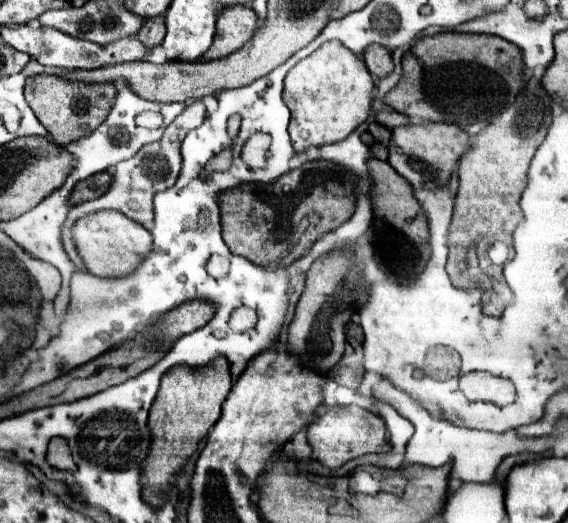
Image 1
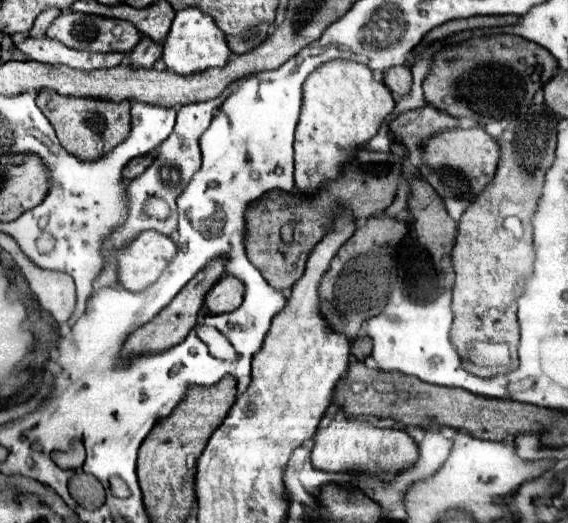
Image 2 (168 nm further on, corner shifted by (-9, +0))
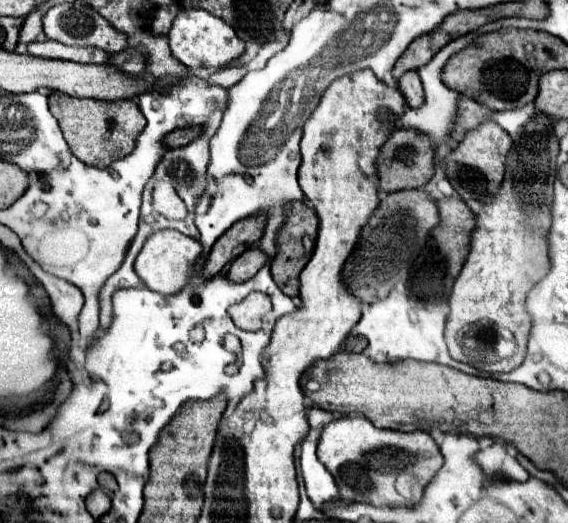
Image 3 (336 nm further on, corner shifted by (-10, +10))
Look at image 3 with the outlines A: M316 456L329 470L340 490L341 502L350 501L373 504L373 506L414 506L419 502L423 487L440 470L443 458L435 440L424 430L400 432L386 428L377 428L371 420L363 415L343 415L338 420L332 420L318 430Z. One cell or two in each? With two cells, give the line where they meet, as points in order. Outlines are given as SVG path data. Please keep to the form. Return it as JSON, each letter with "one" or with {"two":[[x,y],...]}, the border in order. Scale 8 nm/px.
{"A":"one"}

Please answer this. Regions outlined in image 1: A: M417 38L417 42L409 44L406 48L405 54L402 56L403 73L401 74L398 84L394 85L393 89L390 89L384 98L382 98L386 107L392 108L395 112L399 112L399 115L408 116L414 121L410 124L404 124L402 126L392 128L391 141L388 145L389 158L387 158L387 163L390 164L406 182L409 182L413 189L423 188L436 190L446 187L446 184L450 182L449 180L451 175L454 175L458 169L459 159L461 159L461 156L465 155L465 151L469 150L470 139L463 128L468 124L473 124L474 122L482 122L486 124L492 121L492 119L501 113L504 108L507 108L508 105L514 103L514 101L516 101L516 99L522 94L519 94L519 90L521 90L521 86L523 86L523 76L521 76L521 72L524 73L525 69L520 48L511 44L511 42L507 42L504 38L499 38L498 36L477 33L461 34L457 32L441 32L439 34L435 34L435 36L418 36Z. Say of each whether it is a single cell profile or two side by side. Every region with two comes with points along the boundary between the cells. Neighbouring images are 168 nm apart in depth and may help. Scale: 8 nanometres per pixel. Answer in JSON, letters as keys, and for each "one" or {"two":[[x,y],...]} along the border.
{"A":{"two":[[414,121],[455,122],[462,128]]}}

